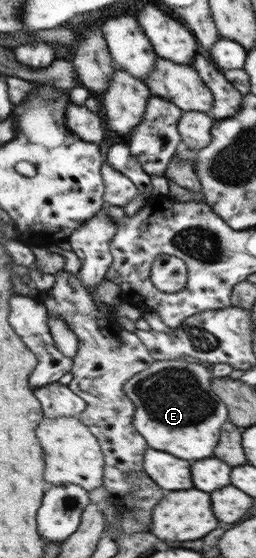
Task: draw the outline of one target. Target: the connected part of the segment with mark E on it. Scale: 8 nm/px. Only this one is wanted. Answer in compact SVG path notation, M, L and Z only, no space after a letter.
M180 359L155 361L124 384L125 394L135 407L133 424L147 441L147 447L196 461L212 457L220 429L228 419L226 404L211 388L209 365Z

